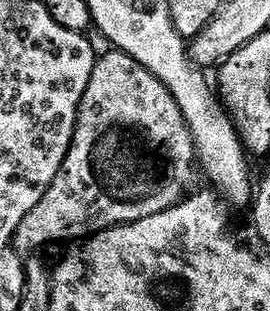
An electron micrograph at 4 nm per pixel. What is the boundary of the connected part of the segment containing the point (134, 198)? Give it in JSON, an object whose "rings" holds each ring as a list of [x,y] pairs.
{"rings":[[[117,50],[101,51],[96,58],[96,65],[92,67],[90,82],[86,82],[84,93],[80,99],[80,105],[76,110],[76,125],[72,131],[72,141],[68,147],[68,153],[64,156],[62,166],[58,174],[54,174],[54,182],[46,190],[44,202],[42,205],[42,220],[46,225],[46,232],[56,240],[72,240],[75,236],[88,236],[91,232],[100,232],[108,224],[108,216],[112,220],[117,220],[120,224],[136,224],[151,221],[153,218],[159,218],[165,212],[175,208],[181,200],[185,199],[197,187],[196,174],[198,176],[197,161],[191,164],[184,164],[184,140],[191,140],[192,136],[187,128],[183,116],[174,98],[167,91],[166,87],[147,69],[140,67],[136,60],[126,53]]]}

